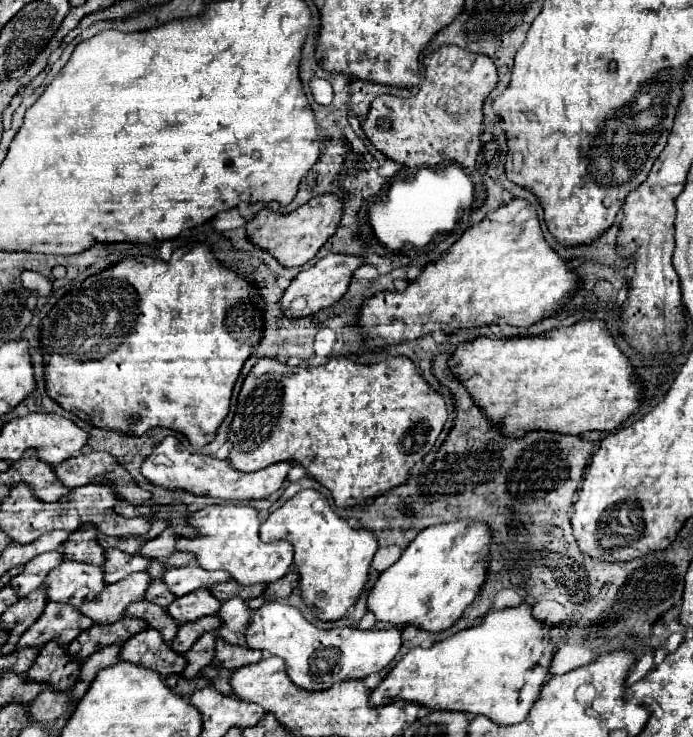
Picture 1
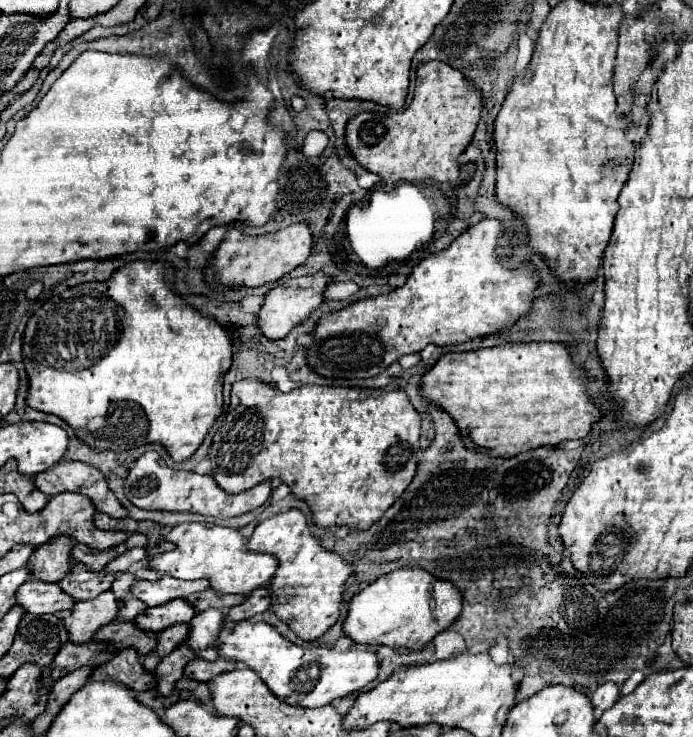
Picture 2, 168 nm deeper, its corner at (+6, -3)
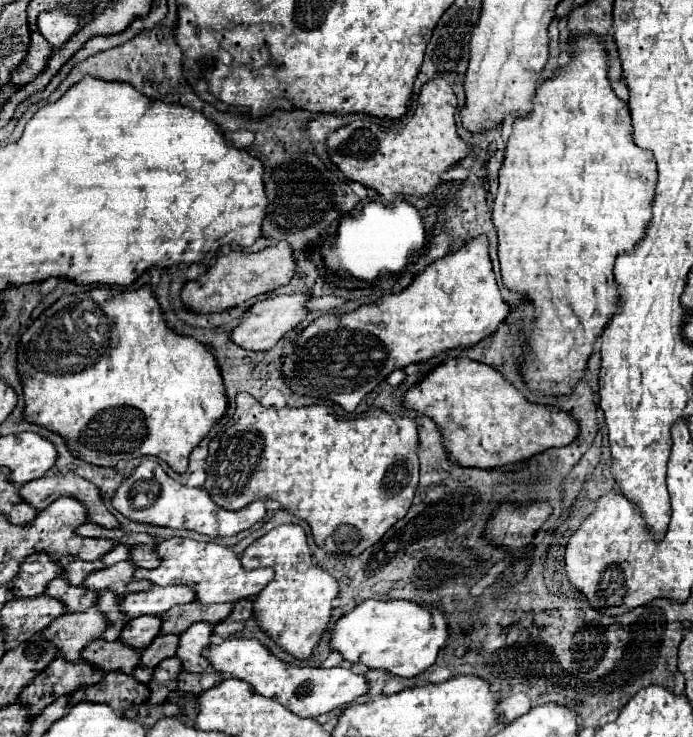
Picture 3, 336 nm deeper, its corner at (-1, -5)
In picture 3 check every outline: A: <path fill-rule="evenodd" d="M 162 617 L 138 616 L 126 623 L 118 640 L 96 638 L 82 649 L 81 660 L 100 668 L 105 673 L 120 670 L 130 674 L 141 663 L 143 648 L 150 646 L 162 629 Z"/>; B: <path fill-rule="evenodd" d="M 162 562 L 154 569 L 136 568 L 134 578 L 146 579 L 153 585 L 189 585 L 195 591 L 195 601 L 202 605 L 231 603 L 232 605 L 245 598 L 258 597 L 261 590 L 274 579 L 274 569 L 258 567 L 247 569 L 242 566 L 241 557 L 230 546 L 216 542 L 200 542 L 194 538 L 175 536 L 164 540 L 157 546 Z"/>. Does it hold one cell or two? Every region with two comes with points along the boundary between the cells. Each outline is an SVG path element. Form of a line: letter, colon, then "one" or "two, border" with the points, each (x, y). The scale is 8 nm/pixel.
A: two, border (119, 639), (129, 645), (142, 649)
B: one

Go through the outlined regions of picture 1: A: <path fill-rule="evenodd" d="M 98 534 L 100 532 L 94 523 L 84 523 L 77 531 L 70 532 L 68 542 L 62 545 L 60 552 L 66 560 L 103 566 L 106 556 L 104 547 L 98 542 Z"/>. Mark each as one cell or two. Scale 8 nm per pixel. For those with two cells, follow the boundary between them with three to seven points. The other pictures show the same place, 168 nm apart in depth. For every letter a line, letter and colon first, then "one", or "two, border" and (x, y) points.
A: one

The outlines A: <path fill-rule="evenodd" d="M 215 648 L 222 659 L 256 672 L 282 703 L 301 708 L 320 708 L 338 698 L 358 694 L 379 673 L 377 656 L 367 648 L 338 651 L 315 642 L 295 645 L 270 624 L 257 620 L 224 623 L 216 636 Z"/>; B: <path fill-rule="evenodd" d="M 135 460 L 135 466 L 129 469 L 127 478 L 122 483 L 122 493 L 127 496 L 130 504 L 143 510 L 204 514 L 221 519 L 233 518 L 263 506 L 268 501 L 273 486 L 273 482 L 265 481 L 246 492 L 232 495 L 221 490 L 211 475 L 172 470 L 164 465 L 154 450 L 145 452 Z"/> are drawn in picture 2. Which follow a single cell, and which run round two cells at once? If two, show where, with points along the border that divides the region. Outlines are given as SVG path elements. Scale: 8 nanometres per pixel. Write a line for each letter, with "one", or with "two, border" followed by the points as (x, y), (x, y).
A: one
B: one

